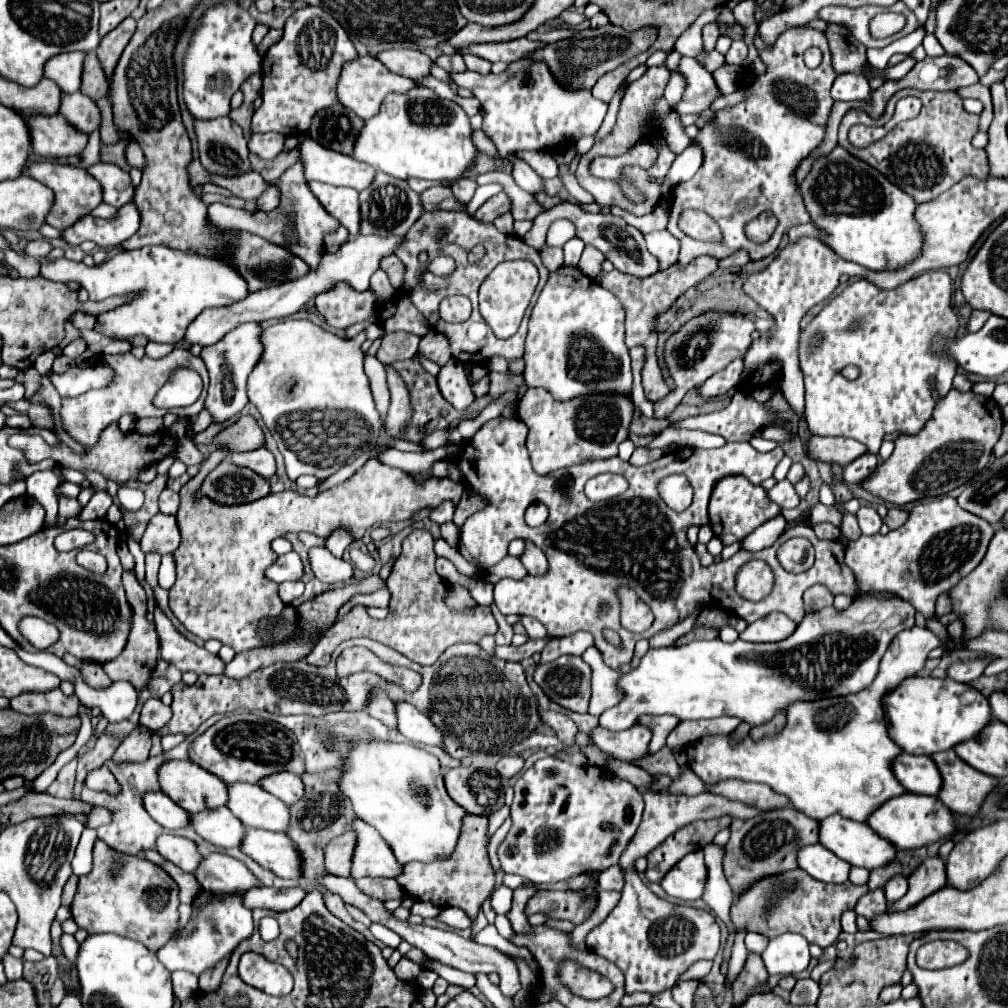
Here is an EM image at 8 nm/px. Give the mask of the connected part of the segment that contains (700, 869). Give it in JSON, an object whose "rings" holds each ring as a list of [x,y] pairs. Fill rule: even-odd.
{"rings":[[[702,851],[688,853],[684,859],[674,865],[664,879],[660,881],[660,887],[676,899],[682,901],[696,901],[704,893],[704,883],[706,883],[706,865],[704,865],[704,855]]]}

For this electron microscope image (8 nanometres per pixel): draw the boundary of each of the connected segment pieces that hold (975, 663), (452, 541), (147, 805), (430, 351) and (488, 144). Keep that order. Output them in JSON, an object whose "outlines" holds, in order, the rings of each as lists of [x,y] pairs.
{"outlines":[[[[976,657],[976,659],[970,659],[970,661],[956,661],[946,669],[946,673],[948,673],[950,679],[954,679],[958,683],[970,683],[970,681],[978,679],[984,673],[988,663],[990,663],[990,657]]],[[[444,523],[444,525],[440,527],[440,531],[442,531],[442,539],[446,539],[448,545],[458,547],[458,541],[460,541],[460,529],[458,529],[454,523]]],[[[160,791],[144,793],[144,809],[148,815],[166,829],[182,829],[188,827],[188,813],[180,809],[168,795]]],[[[430,329],[430,331],[422,337],[422,341],[420,341],[420,351],[422,351],[428,359],[436,361],[438,365],[446,365],[446,363],[448,363],[448,357],[450,357],[448,339],[446,339],[442,333],[434,331],[434,329]]],[[[474,129],[474,131],[472,131],[472,139],[476,141],[476,149],[484,151],[488,157],[498,157],[494,143],[482,133],[482,129]]]]}

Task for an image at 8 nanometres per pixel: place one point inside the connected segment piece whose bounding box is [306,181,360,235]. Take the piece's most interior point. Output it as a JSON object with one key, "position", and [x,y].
{"position":[342,203]}

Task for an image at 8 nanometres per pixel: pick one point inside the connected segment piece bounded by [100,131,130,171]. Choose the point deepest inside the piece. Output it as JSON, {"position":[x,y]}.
{"position":[116,153]}

